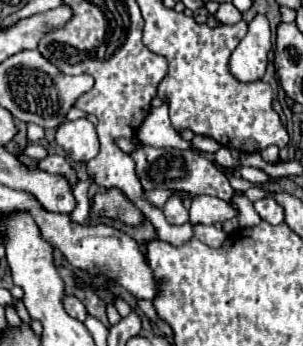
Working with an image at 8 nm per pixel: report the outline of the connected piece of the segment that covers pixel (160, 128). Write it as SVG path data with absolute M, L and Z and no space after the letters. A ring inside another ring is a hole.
M163 102L159 108L153 108L149 112L149 116L145 118L145 122L141 124L141 128L137 130L137 138L143 144L155 146L155 148L189 148L189 142L183 140L175 128L171 126L171 122L163 122L163 118L169 118L169 110L167 110L167 102Z

